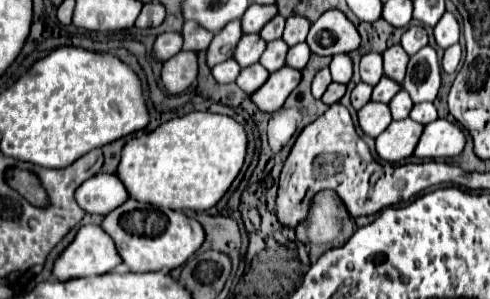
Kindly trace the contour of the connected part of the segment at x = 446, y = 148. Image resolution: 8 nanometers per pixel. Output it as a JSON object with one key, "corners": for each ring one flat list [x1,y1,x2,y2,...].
{"corners":[[447,120,429,122,413,152,417,158,449,158,461,154,465,146,465,134,457,124]]}

